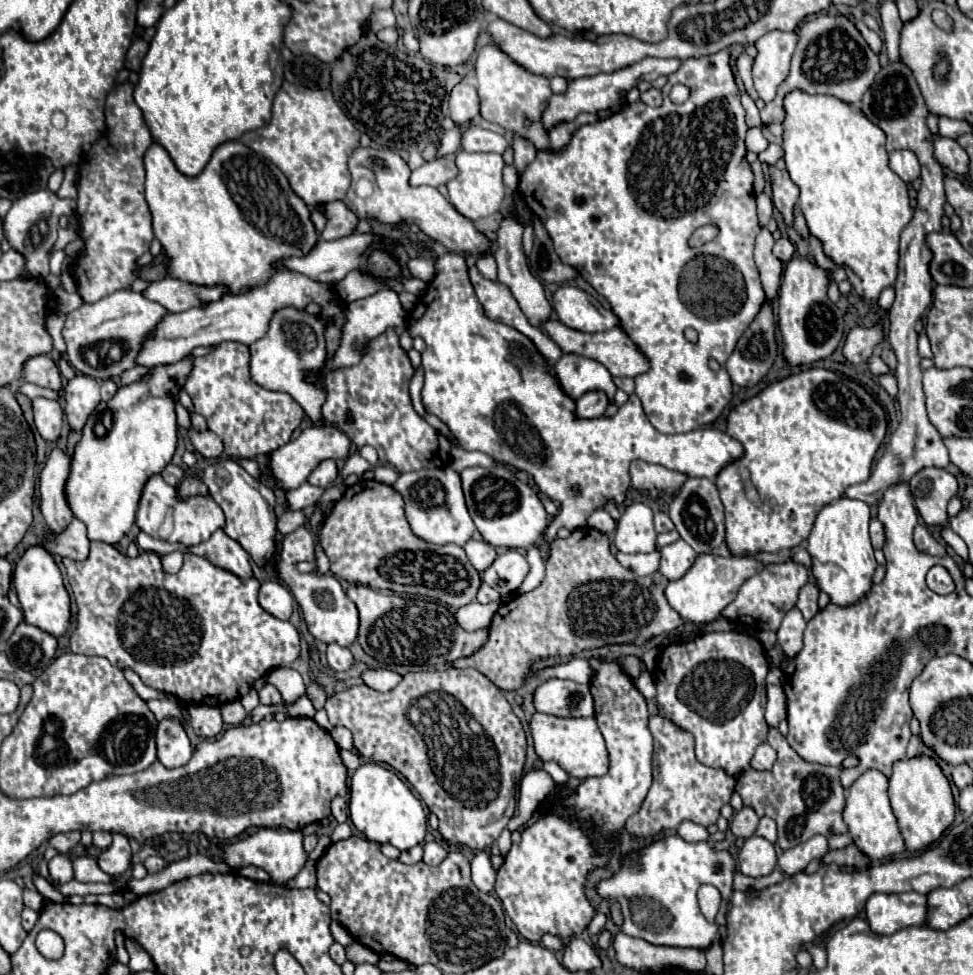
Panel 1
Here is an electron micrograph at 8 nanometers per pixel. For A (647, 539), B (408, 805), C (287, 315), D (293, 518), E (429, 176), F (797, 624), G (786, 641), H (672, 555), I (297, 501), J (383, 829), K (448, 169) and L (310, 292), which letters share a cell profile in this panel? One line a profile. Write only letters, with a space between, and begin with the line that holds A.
A
B J
C
D
E K
F G
H
I
L

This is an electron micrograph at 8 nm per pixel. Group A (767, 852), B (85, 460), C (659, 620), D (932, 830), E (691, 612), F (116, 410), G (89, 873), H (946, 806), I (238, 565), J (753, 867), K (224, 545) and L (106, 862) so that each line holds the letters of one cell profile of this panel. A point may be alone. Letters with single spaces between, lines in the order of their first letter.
A J
B F
C
D H
E
G
I K
L

